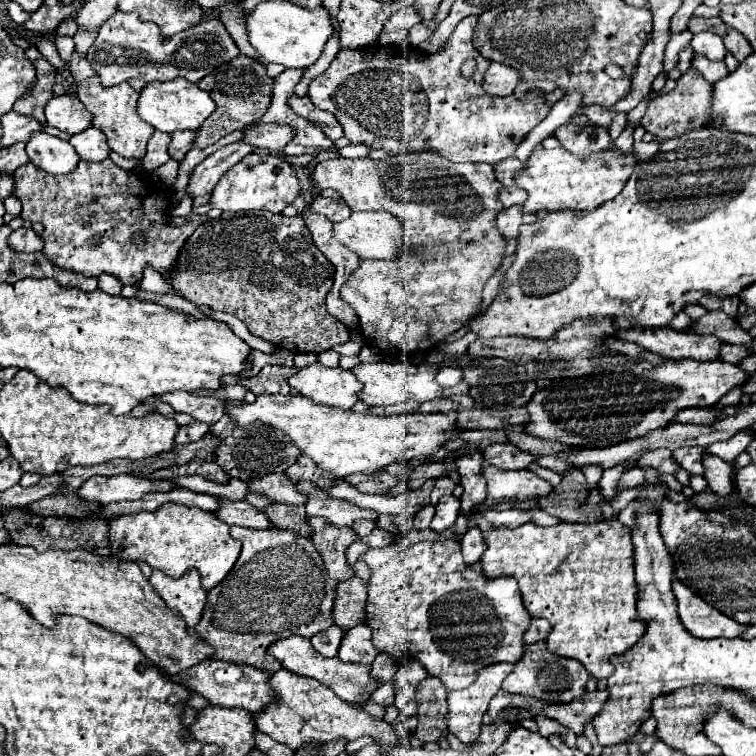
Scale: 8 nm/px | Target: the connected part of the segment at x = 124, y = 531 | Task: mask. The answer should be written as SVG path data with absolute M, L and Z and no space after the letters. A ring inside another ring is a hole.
M163 504L155 512L139 512L119 518L111 532L111 550L123 560L145 560L151 568L179 578L187 568L197 568L203 590L215 588L239 558L241 542L231 538L229 524L221 522L213 512L189 508L183 504ZM117 530L117 532L115 532Z

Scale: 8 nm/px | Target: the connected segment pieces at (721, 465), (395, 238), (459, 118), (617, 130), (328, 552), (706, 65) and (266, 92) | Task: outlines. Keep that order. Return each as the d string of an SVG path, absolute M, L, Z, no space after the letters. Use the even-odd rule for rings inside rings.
M705 454L703 466L705 466L703 476L709 482L709 490L713 490L721 498L729 498L733 494L733 490L735 490L733 476L731 476L731 472L733 472L731 464L727 464L721 458L715 458L711 454Z
M353 212L347 220L333 224L333 236L351 248L359 258L395 258L403 246L403 230L399 220L387 212Z
M467 16L467 18L463 18L451 34L451 38L449 38L449 42L447 42L447 48L445 48L443 52L439 52L439 54L429 54L429 56L427 56L423 50L419 50L419 48L407 48L407 50L401 50L401 52L399 52L399 46L381 46L381 44L367 46L367 48L363 48L363 50L339 50L339 54L337 54L337 58L331 62L331 66L329 66L321 76L317 76L317 78L309 84L307 96L313 100L315 106L319 106L319 108L331 112L331 114L337 118L337 122L343 126L345 136L347 136L349 142L353 142L353 144L365 144L365 146L369 146L369 148L381 148L381 150L387 150L387 152L399 152L399 148L403 148L403 150L407 150L407 152L431 150L431 152L437 152L439 156L443 156L443 158L447 158L447 160L453 160L453 162L487 162L487 164L497 164L497 162L501 162L501 160L513 156L517 144L519 144L521 140L525 140L525 136L531 132L531 128L535 128L535 126L545 118L545 108L549 110L549 106L545 106L543 94L533 92L533 90L529 90L523 98L515 98L515 96L497 98L497 96L491 96L491 94L487 94L487 92L483 90L483 74L485 74L487 68L489 68L489 60L483 58L483 56L473 48L473 42L471 42L471 40L473 40L475 26L477 26L477 16ZM467 58L475 58L475 60L477 60L477 72L475 72L473 78L461 76L461 70L459 70L461 64L463 64Z
M615 114L613 120L611 120L611 124L609 124L609 136L615 140L623 132L625 124L627 124L627 116L625 114Z
M309 518L309 526L313 528L313 544L323 556L327 572L335 580L349 580L355 576L353 568L347 564L345 550L357 540L357 532L347 526L333 526L325 518Z
M694 54L691 65L711 84L719 82L727 74L727 66L724 61L709 60L703 55Z
M239 56L235 58L235 62L227 62L227 66L219 66L215 74L207 74L207 78L203 78L197 86L209 92L209 96L217 104L217 110L215 114L211 114L211 118L207 118L205 128L199 130L199 142L195 144L195 148L207 148L215 144L219 138L231 134L233 130L259 120L269 108L273 96L273 80L267 76L265 66L247 56Z

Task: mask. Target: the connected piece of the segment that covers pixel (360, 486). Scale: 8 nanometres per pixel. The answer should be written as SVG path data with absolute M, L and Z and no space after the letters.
M375 472L375 474L351 474L345 478L349 484L353 484L359 492L365 494L387 494L397 482L397 476L391 476L387 472Z

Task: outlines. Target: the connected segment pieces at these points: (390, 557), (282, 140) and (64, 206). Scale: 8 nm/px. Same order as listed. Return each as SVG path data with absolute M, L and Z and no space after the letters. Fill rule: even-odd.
M395 540L385 548L367 550L361 560L371 568L367 624L373 630L373 642L379 652L395 660L415 658L431 676L437 676L447 690L463 690L475 682L477 670L495 662L519 662L523 658L523 634L531 624L531 616L523 606L517 580L499 576L489 580L483 574L483 564L465 564L459 540L425 540L405 546Z
M263 124L249 128L243 136L243 140L255 148L267 148L267 150L281 150L285 148L295 136L295 128L287 124Z
M111 158L103 162L79 162L79 166L71 174L65 174L65 176L49 174L29 162L21 166L19 170L15 170L13 176L15 176L15 198L23 202L21 218L29 222L41 222L45 226L43 254L55 266L65 268L65 270L75 270L83 276L111 274L117 280L121 280L121 284L125 286L141 282L145 266L153 266L163 278L169 278L187 238L197 230L197 226L209 220L207 214L197 216L191 212L185 224L181 226L173 224L167 196L159 190L145 190L145 178L141 178L133 170L119 168L117 164L113 164ZM137 232L143 234L145 242L139 242L139 244L133 242L133 236Z

